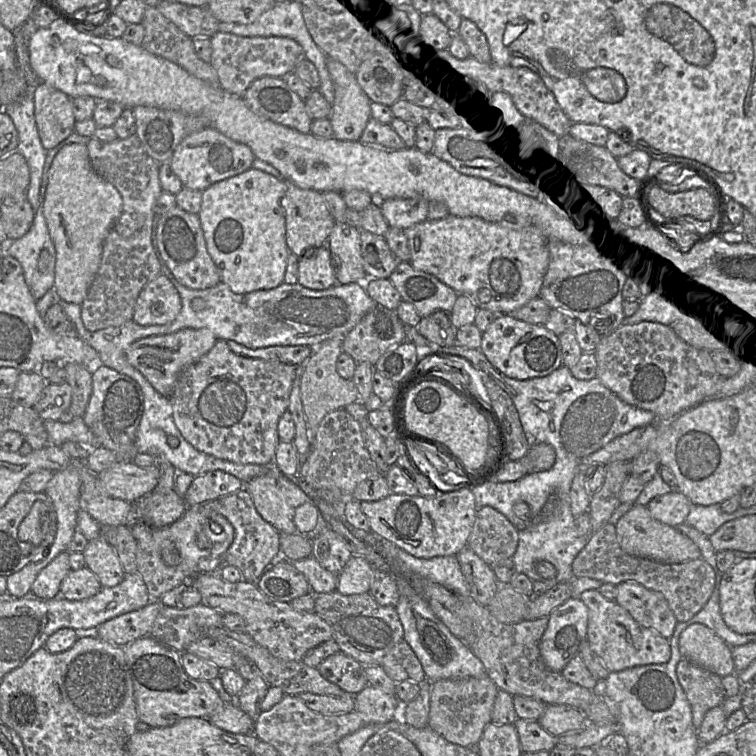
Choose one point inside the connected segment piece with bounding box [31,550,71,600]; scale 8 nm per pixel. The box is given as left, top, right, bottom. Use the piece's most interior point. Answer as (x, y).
(47, 584)

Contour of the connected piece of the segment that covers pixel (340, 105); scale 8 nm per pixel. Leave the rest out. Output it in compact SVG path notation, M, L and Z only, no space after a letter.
M327 57L326 67L334 86L334 102L329 120L333 137L339 140L358 141L371 118L371 100L359 85L356 74L332 57Z

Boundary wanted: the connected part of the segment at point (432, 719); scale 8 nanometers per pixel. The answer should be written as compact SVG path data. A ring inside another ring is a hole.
M487 676L463 679L441 679L431 682L428 726L448 742L468 747L476 744L485 727L491 722L491 713L497 692L496 684Z

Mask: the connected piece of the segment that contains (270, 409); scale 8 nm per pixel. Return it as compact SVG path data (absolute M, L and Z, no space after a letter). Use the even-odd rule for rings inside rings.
M217 340L215 345L205 355L184 368L180 373L173 388L172 394L169 397L174 423L184 439L188 441L194 448L218 459L240 464L274 464L275 451L278 443L280 442L277 425L282 414L288 409L292 383L295 378L295 369L296 366L294 365L289 365L278 361L251 359L237 355L230 350L225 340Z

